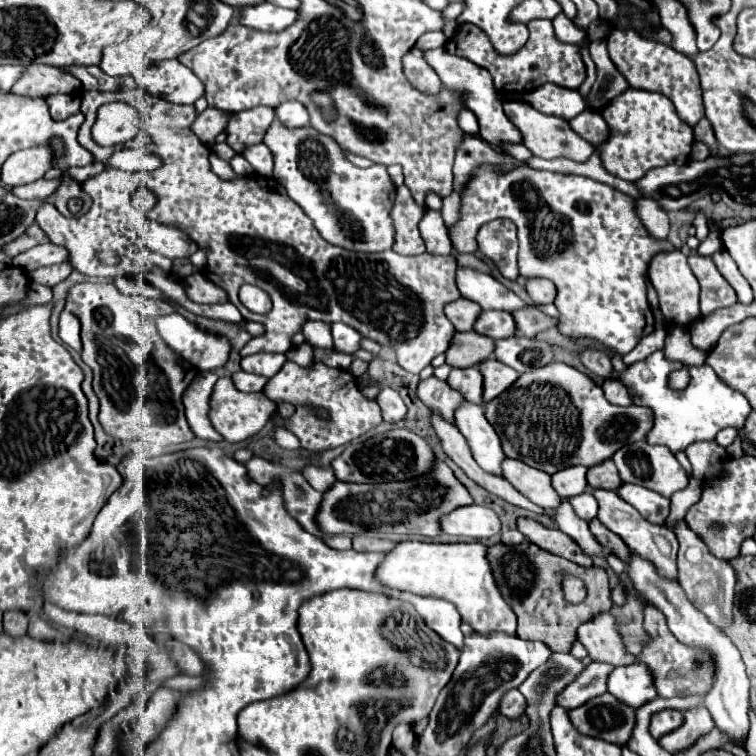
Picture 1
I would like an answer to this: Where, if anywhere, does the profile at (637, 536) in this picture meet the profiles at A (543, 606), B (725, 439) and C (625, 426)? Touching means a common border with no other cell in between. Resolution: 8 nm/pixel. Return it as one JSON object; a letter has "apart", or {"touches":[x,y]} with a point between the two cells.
{"A":"apart","B":"apart","C":"apart"}

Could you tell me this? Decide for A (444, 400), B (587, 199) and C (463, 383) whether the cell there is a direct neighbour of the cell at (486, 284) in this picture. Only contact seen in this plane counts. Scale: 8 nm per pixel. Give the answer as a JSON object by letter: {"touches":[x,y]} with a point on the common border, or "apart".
{"A":"apart","B":{"touches":[556,309]},"C":"apart"}

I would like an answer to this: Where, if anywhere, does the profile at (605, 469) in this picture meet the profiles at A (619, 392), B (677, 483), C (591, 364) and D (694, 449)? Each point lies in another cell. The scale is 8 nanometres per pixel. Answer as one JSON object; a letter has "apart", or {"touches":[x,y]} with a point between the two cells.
{"A":"apart","B":{"touches":[617,470]},"C":"apart","D":"apart"}

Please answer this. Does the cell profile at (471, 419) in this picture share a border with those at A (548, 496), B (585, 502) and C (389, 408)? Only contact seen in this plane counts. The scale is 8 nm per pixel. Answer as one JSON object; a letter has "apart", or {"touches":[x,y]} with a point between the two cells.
{"A":{"touches":[501,466]},"B":"apart","C":"apart"}

